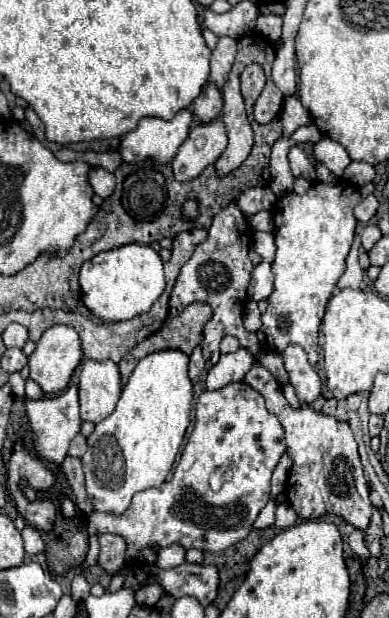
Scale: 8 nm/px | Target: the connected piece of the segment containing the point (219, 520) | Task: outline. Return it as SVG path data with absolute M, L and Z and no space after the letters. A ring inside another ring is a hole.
M232 382L232 384L228 384L220 390L202 392L198 396L198 402L196 402L196 418L194 418L192 436L188 438L188 442L184 446L182 458L180 458L172 478L166 480L158 488L138 492L132 498L130 508L120 516L94 512L88 518L90 548L88 548L86 564L92 566L98 560L98 548L100 546L98 546L96 536L94 536L96 532L112 532L112 534L122 536L126 540L126 546L128 546L126 564L124 564L122 572L112 576L112 582L108 586L108 592L118 592L126 582L126 574L130 570L130 564L136 560L136 556L142 548L148 548L148 546L154 546L154 544L158 548L168 548L172 544L180 544L182 548L196 548L200 552L218 552L218 550L230 548L232 544L236 544L236 542L240 542L248 536L256 516L268 504L272 470L274 470L274 466L278 464L278 460L284 452L286 452L286 442L284 442L282 424L278 422L276 414L270 414L266 410L264 398L254 388L250 388L244 382ZM216 468L230 468L232 470L232 478L228 482L224 482L218 492L214 492L210 488L210 474Z

